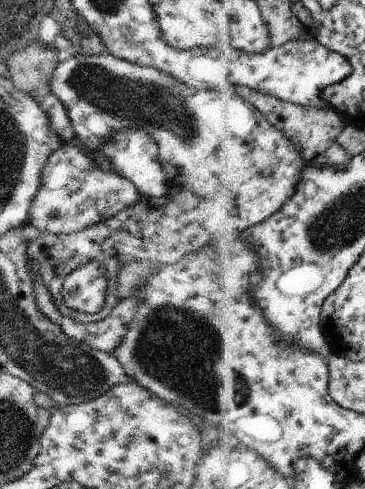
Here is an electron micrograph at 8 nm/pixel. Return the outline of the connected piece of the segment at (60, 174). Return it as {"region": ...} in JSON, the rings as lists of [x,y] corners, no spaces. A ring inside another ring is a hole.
{"region":[[[62,143],[42,169],[40,190],[29,210],[29,223],[50,234],[70,234],[107,221],[141,198],[132,181],[112,170],[100,170],[85,148]]]}

